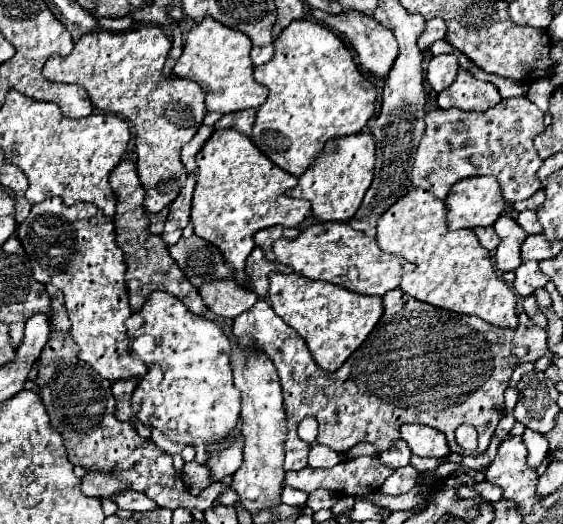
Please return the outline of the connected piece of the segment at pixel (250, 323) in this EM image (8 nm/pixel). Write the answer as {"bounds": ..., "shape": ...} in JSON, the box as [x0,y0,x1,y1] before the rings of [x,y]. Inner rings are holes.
{"bounds":[232,289,546,469],"shape":[[[394,289],[382,297],[384,301],[384,315],[380,317],[378,325],[370,333],[370,337],[362,343],[360,349],[356,349],[350,359],[334,373],[326,373],[324,369],[318,369],[314,365],[314,357],[308,351],[308,345],[304,339],[290,329],[270,307],[268,301],[260,299],[252,309],[242,313],[234,319],[232,331],[236,339],[248,347],[254,345],[256,349],[262,349],[276,365],[282,391],[284,391],[284,407],[288,417],[288,435],[286,435],[286,461],[284,469],[302,469],[308,465],[308,451],[310,443],[302,441],[296,435],[296,429],[304,417],[314,417],[318,421],[318,437],[316,441],[322,445],[328,445],[336,453],[346,453],[360,441],[372,443],[378,447],[378,451],[390,449],[392,441],[400,437],[400,425],[404,423],[422,423],[430,425],[438,431],[442,431],[448,439],[450,451],[466,455],[466,451],[456,443],[454,431],[456,427],[468,423],[474,425],[478,431],[478,453],[484,453],[490,445],[490,439],[496,431],[498,421],[504,415],[504,391],[508,389],[508,381],[516,369],[516,365],[522,363],[536,363],[546,351],[546,329],[538,329],[534,321],[526,313],[520,313],[518,329],[506,329],[506,327],[494,327],[490,323],[484,323],[478,317],[460,315],[454,311],[446,311],[422,301],[416,301],[414,297],[406,295],[402,289]],[[524,343],[528,345],[528,355],[522,359],[516,359],[512,355],[512,347]]]}

